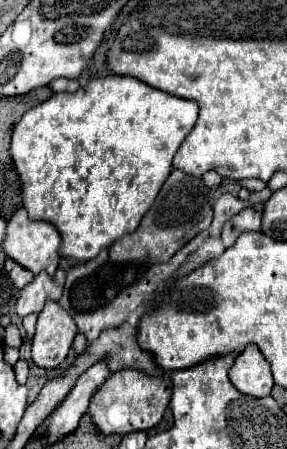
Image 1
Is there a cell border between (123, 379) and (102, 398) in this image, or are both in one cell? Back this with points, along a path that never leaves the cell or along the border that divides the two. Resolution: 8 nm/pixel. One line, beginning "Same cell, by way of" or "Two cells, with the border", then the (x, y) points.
Same cell, by way of (110, 386)

